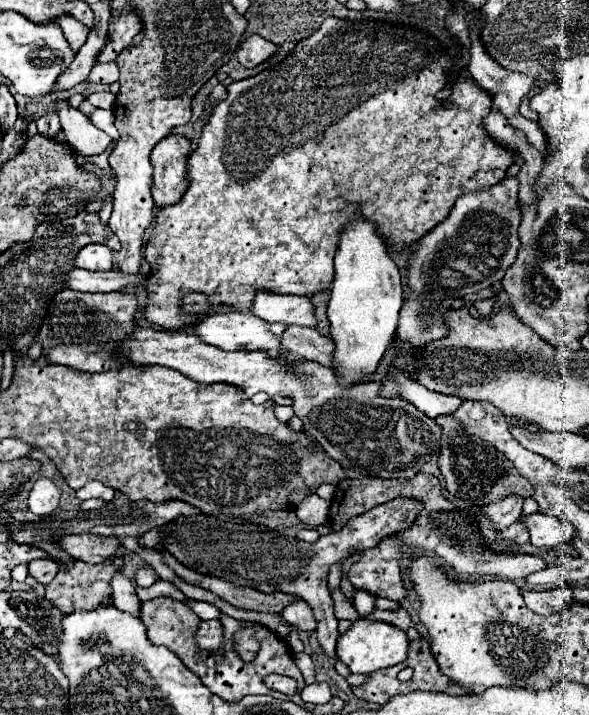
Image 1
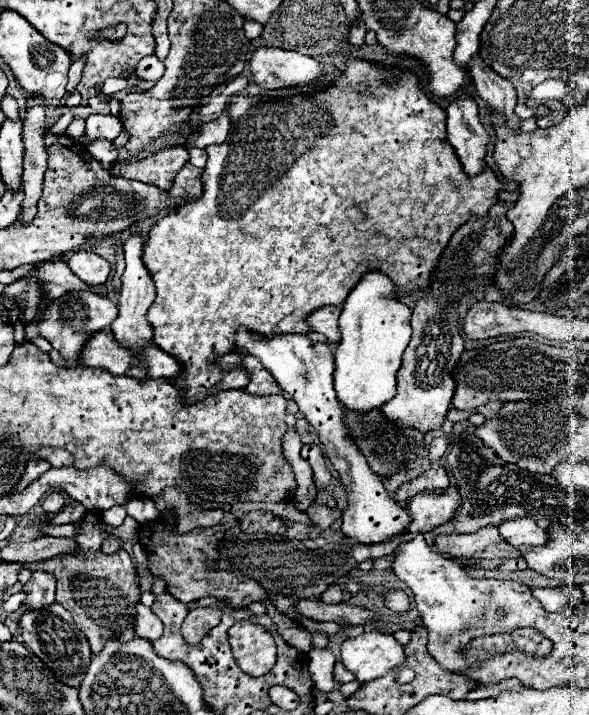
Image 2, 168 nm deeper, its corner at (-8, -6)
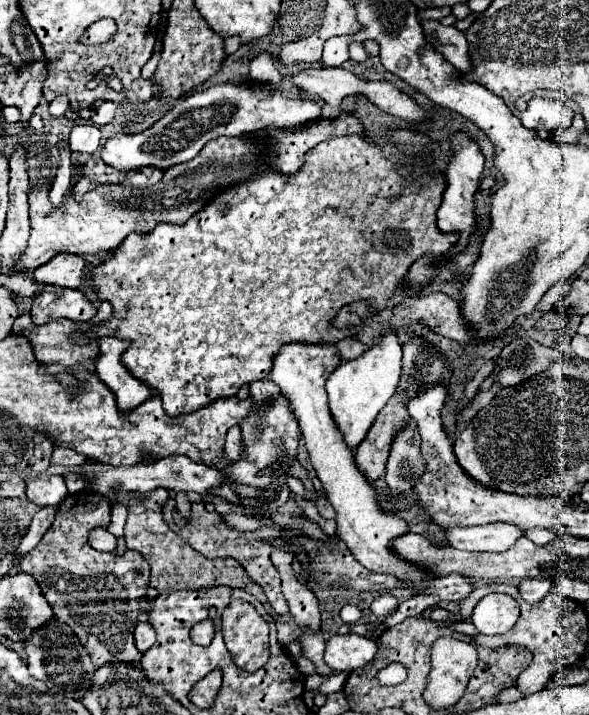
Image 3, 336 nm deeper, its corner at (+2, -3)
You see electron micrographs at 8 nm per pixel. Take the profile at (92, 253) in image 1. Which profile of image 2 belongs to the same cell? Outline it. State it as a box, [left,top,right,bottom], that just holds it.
[68,250,110,286]

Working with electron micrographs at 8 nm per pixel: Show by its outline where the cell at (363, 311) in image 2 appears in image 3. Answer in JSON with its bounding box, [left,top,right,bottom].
[326,323,402,449]

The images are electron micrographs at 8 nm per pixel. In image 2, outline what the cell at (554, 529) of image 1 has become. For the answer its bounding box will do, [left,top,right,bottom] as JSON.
[498,518,548,546]

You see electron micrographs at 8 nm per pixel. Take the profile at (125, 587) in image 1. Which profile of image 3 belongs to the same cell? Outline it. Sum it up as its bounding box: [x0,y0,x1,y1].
[134,623,156,651]

